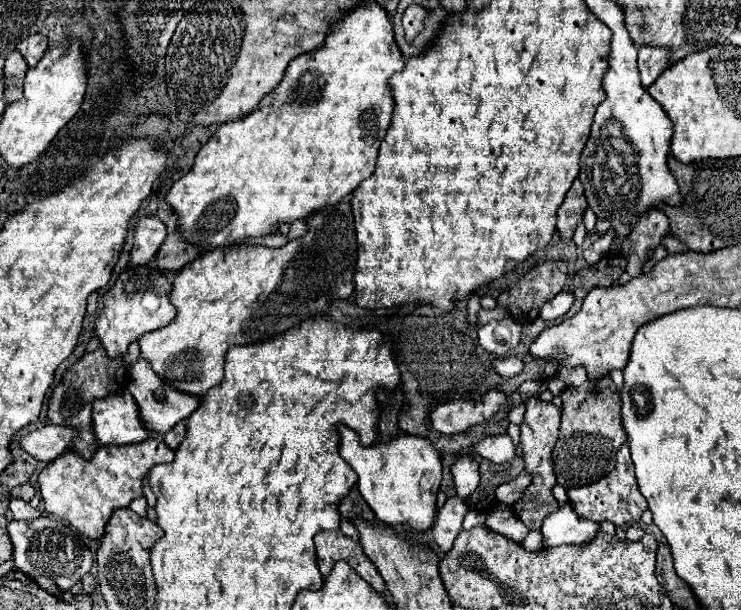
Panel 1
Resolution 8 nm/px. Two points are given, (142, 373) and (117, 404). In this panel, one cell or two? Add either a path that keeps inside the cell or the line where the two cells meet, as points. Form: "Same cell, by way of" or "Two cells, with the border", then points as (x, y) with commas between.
Two cells, with the border (128, 390), (136, 399), (138, 410), (141, 412), (141, 419), (143, 419), (145, 425), (151, 431), (154, 431), (155, 435)

